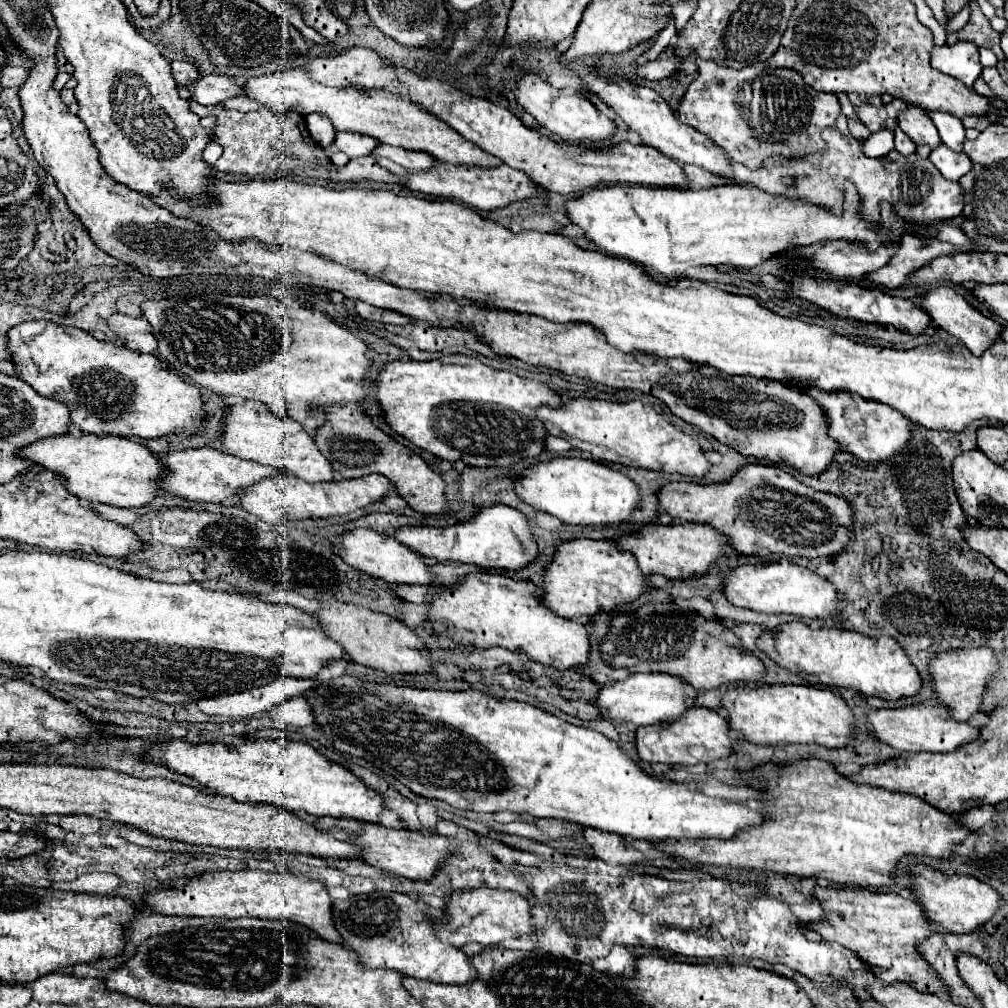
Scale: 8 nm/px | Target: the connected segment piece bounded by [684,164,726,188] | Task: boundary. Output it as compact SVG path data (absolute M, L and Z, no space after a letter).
M686 164L684 168L686 168L686 174L688 174L688 178L690 178L688 188L708 188L708 186L712 186L712 184L726 184L726 180L718 178L718 174L710 174L708 170L702 170L702 168L698 168L698 166Z

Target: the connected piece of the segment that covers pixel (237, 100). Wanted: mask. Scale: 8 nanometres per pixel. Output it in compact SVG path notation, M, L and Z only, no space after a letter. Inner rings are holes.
M234 96L228 98L224 102L218 104L222 110L242 110L242 112L250 112L250 110L258 110L260 106L254 106L254 102L250 102L246 96Z

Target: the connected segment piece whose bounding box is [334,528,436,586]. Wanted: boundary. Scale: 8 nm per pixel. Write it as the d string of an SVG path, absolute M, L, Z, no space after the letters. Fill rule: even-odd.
M356 528L352 532L344 534L342 544L334 544L338 554L342 554L342 560L352 564L354 568L374 576L382 578L388 584L422 584L422 586L432 586L434 584L434 574L428 570L428 562L414 550L410 550L406 544L398 542L392 536L380 534L370 528Z

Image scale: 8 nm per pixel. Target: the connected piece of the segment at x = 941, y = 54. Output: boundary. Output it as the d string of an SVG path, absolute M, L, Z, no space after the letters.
M958 42L954 46L942 46L932 50L932 66L972 88L980 76L982 66L978 62L978 48L972 42Z

